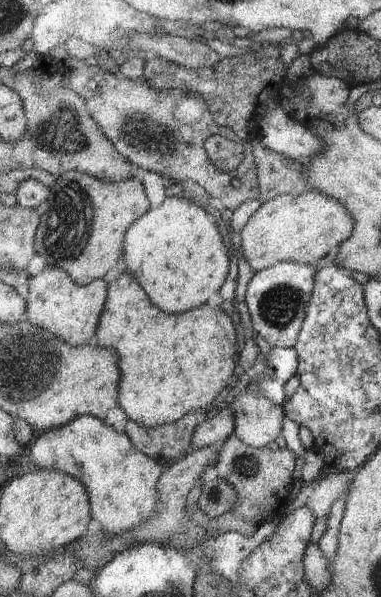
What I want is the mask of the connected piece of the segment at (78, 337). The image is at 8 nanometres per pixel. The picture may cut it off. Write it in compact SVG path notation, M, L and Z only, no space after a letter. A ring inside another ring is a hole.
M47 266L44 271L31 278L29 303L29 321L38 327L47 329L74 345L82 347L97 342L101 326L101 317L106 311L109 299L109 285L104 279L82 285L74 281L69 271L61 267Z

